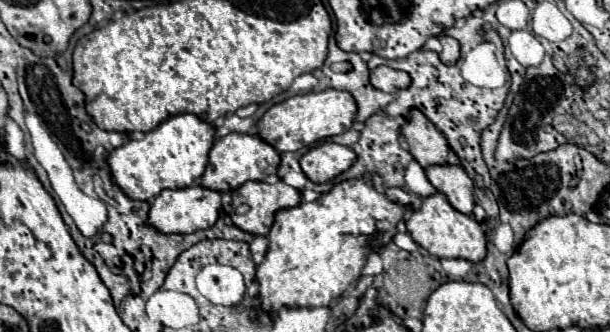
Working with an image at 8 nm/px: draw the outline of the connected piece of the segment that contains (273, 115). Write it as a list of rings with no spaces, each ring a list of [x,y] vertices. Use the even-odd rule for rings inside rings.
[[[323,90],[291,96],[275,106],[271,106],[259,120],[259,136],[271,146],[277,144],[279,152],[295,152],[303,146],[311,146],[323,138],[341,134],[353,126],[357,116],[357,102],[345,90]]]

